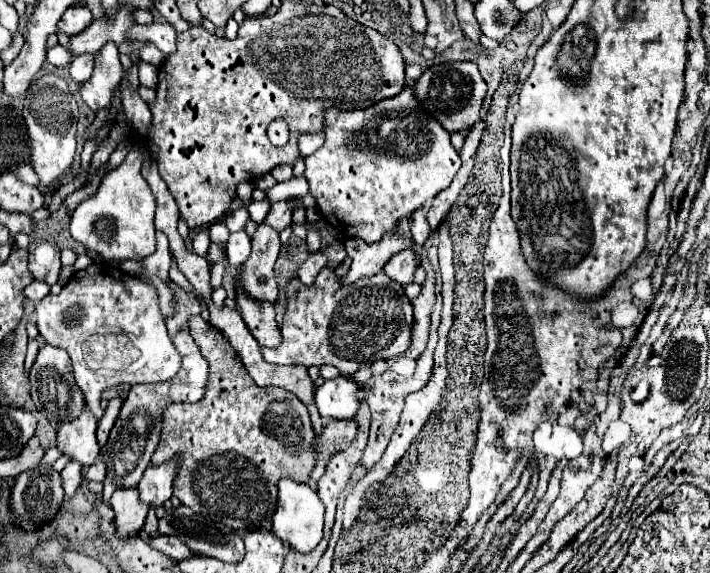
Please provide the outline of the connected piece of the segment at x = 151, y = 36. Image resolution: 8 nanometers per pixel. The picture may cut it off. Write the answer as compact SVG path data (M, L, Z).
M165 22L165 24L149 24L149 26L137 26L131 28L131 40L139 42L151 42L155 44L165 58L169 58L177 50L177 30Z

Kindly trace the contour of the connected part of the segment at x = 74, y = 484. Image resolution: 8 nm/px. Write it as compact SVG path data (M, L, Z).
M69 462L63 470L61 470L61 480L63 480L63 490L65 490L65 496L71 498L79 484L81 484L81 464L73 464Z

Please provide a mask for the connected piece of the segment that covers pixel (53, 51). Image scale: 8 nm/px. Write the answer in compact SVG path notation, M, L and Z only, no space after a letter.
M55 44L47 50L47 62L53 66L67 66L73 60L73 54L69 54L61 44Z

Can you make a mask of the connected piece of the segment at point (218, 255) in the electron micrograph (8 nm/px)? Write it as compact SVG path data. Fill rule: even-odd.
M211 242L209 246L209 260L211 262L223 262L227 258L227 252L225 252L225 244L217 244L217 242Z

